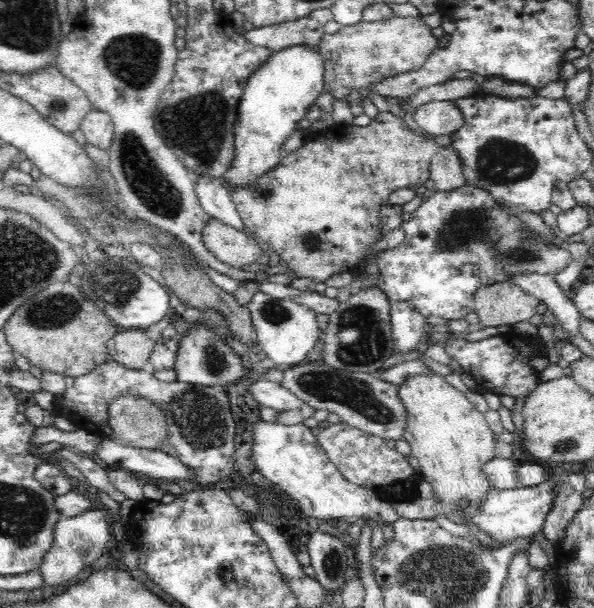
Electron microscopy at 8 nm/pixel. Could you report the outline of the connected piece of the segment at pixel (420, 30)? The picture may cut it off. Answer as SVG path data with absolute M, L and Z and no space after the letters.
M394 16L390 20L383 20L374 23L362 21L352 26L342 26L333 34L327 32L322 36L318 45L318 52L324 58L324 85L323 91L330 93L333 99L353 103L356 99L355 89L364 89L367 93L368 87L376 83L378 79L388 79L389 76L398 75L406 71L416 71L424 65L428 55L438 47L438 40L433 34L432 29L425 24L421 17L400 17Z

